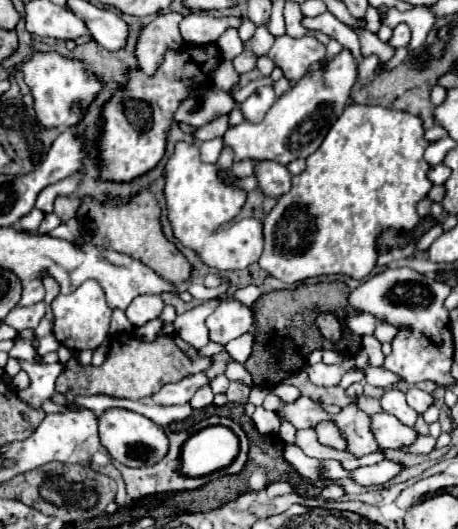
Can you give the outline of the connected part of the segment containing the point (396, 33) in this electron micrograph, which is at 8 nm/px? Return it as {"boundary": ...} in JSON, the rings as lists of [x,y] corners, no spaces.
{"boundary":[[[399,24],[395,30],[393,30],[393,36],[389,40],[389,44],[393,48],[401,48],[401,46],[407,46],[409,44],[409,38],[411,38],[411,30],[407,24]]]}

